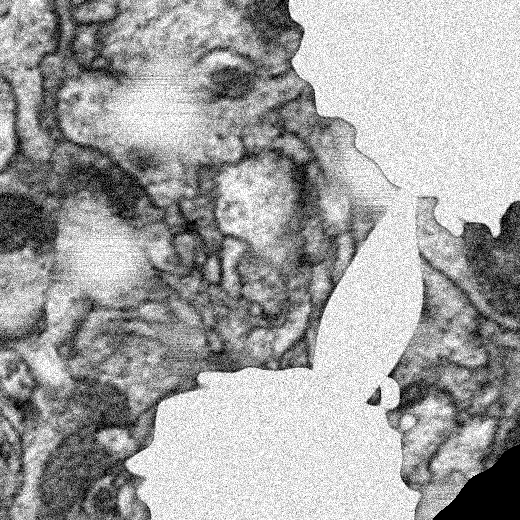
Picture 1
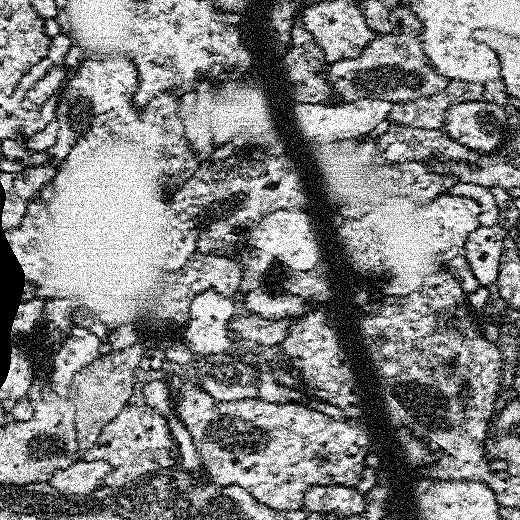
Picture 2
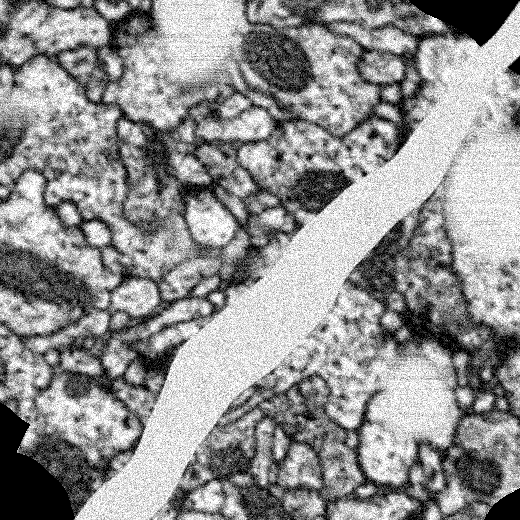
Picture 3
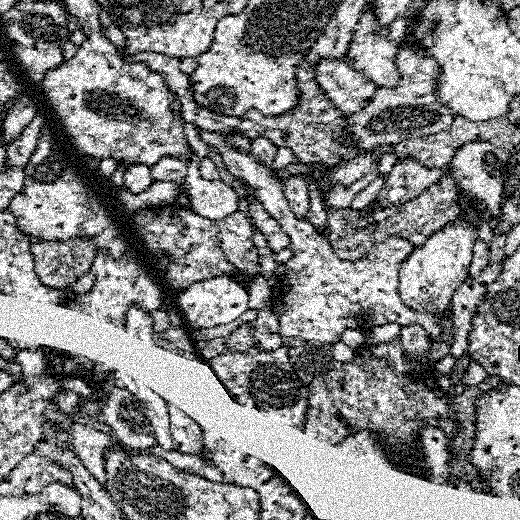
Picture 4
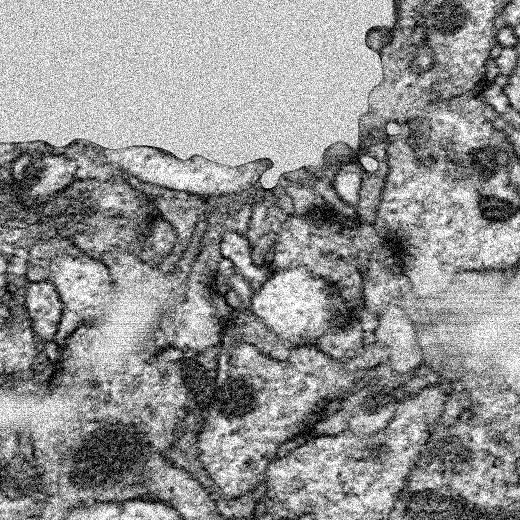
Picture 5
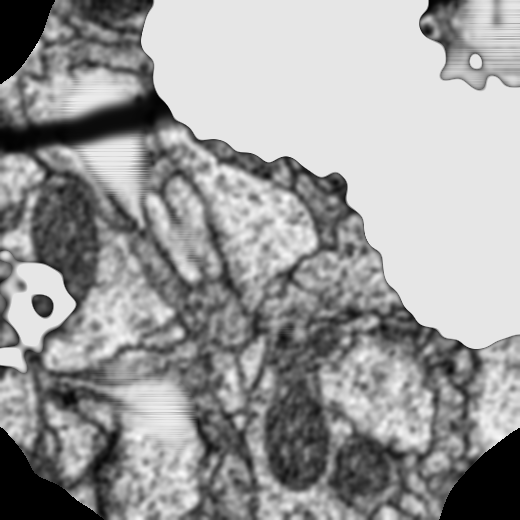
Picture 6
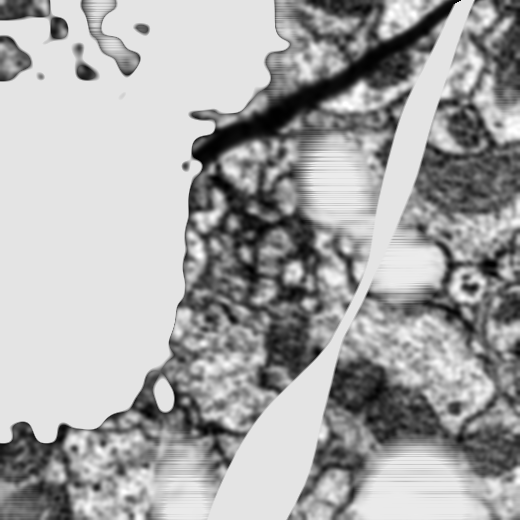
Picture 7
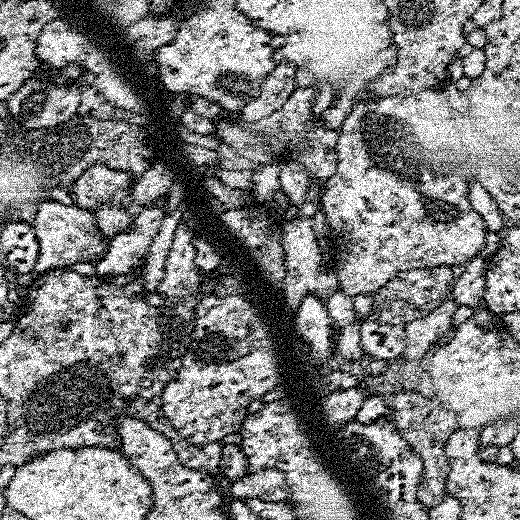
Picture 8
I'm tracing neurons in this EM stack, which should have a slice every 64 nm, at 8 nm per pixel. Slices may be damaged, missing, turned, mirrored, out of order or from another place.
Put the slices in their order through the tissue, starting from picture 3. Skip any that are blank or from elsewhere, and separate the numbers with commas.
3, 4, 2, 5, 8, 1, 7, 6

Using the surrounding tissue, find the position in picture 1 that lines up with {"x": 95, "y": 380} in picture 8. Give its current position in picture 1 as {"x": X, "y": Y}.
{"x": 26, "y": 226}

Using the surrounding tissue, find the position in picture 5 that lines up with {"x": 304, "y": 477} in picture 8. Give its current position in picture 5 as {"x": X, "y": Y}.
{"x": 335, "y": 519}

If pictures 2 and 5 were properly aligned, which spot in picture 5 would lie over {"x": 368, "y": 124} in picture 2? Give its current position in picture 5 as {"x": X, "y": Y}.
{"x": 141, "y": 173}

